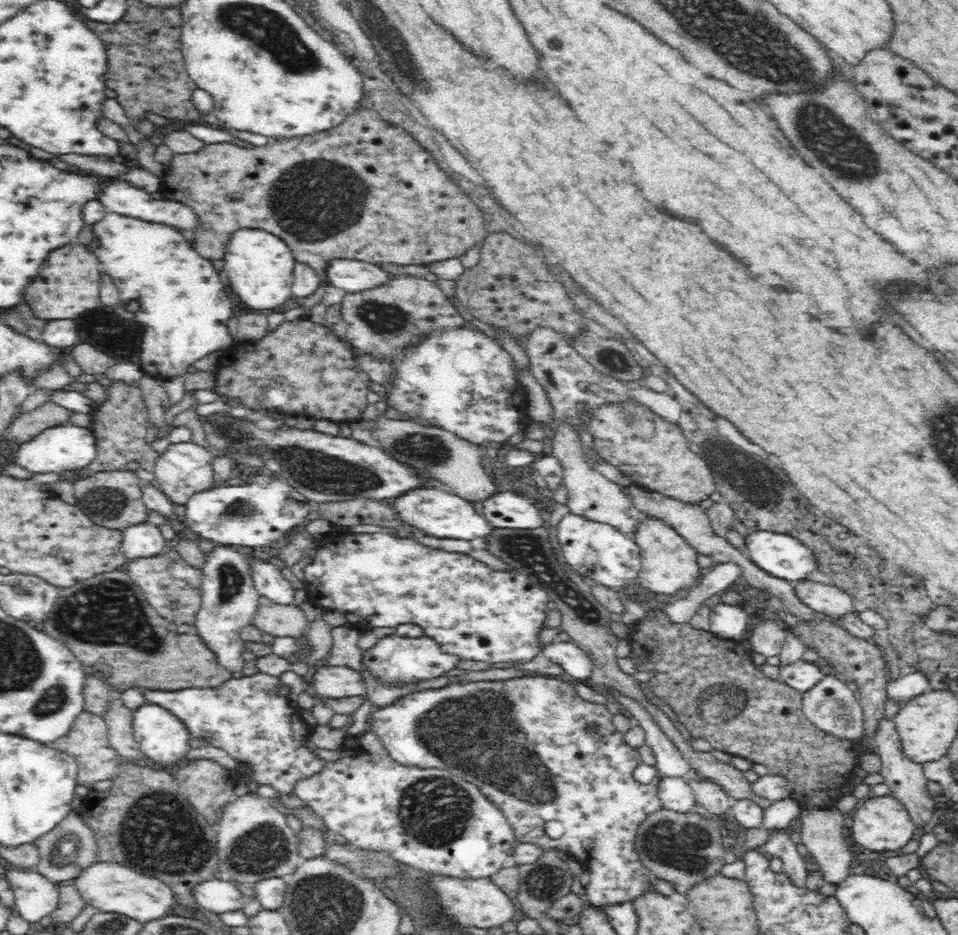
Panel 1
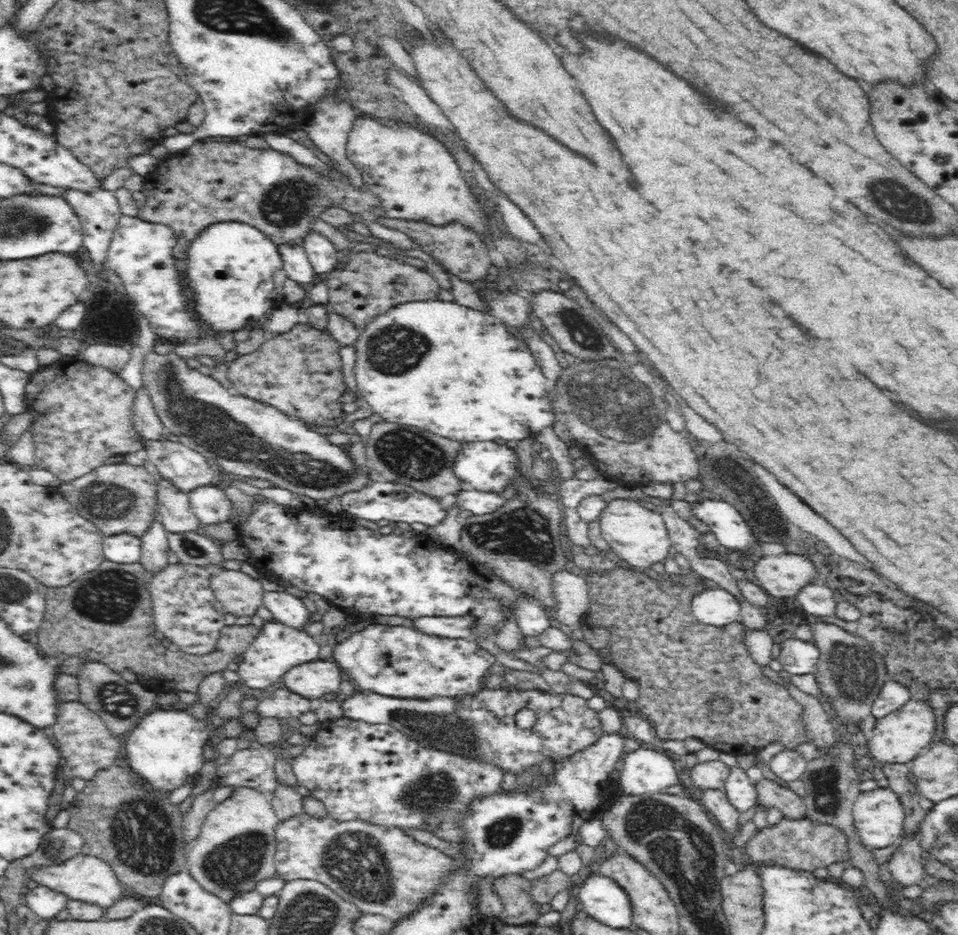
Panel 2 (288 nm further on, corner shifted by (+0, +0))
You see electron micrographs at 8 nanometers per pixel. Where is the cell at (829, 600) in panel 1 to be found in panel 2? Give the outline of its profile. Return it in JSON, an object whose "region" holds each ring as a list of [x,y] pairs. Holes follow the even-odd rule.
{"region":[[[798,554],[762,556],[754,564],[754,578],[770,596],[798,600],[814,584],[814,578],[818,578],[818,568]]]}

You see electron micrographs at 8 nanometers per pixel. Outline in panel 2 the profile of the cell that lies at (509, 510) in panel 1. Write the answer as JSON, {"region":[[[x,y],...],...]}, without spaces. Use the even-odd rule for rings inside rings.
{"region":[[[464,490],[456,496],[456,508],[470,512],[472,516],[486,516],[506,506],[506,498],[502,492],[484,492],[484,490]]]}

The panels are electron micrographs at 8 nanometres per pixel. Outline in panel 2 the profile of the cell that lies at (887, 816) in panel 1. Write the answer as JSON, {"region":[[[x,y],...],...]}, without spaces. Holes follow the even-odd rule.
{"region":[[[892,788],[862,792],[854,804],[854,824],[860,842],[874,848],[888,848],[902,840],[906,812]]]}

